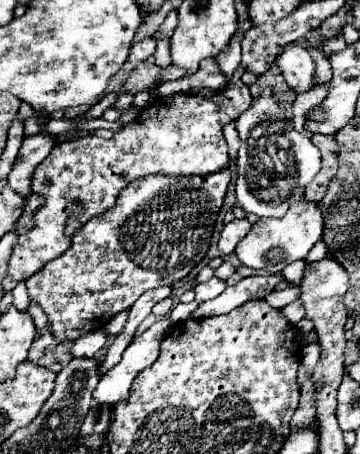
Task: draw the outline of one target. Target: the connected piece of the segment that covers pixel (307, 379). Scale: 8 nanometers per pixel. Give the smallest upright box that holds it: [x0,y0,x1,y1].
[291,371,315,429]

